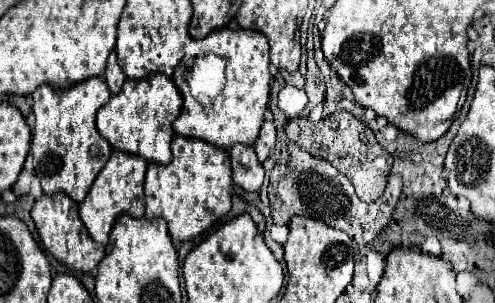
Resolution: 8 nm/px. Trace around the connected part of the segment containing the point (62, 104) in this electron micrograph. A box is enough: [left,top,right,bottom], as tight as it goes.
[32,78,112,202]

